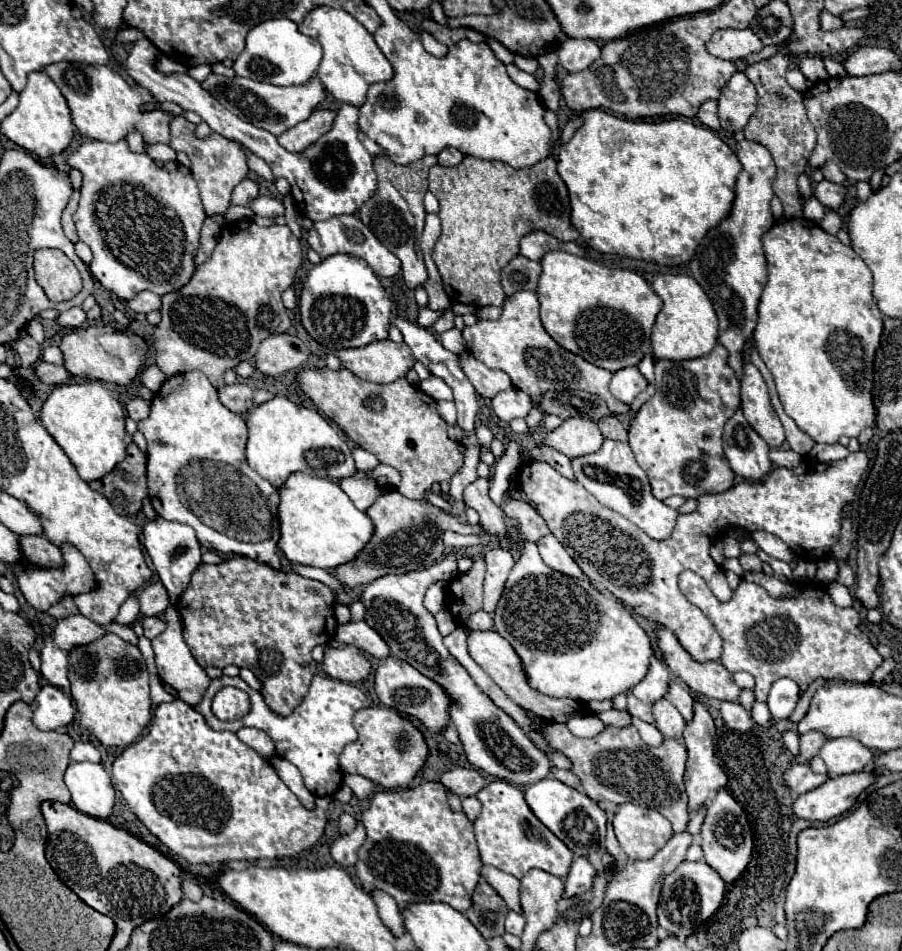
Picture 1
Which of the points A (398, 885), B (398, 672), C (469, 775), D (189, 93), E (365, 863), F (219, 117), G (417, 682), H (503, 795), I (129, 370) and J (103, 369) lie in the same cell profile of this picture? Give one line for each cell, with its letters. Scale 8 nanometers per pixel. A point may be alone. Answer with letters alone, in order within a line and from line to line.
A E
B G
C
D F
H
I J

